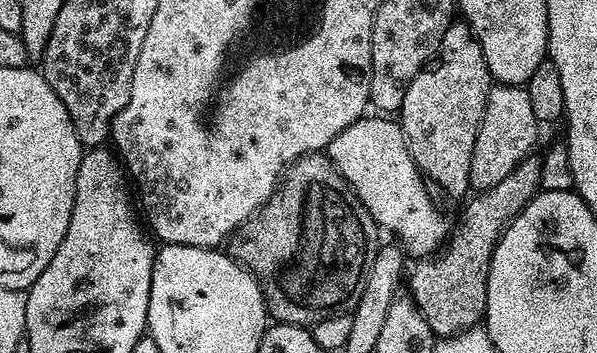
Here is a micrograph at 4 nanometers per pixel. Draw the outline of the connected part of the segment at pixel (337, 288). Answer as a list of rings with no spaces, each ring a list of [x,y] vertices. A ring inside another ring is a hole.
[[[317,153],[298,157],[284,168],[284,173],[280,176],[276,188],[272,190],[271,197],[233,235],[228,236],[226,251],[227,254],[231,255],[236,262],[244,266],[260,282],[260,288],[264,294],[264,304],[267,305],[268,314],[275,322],[293,323],[299,327],[311,328],[312,324],[318,321],[326,321],[335,315],[351,313],[358,305],[363,285],[366,284],[367,271],[371,267],[374,254],[372,231],[374,232],[374,224],[370,213],[364,208],[360,198],[352,191],[352,186],[344,180],[342,173],[338,173],[338,169],[332,163],[331,159],[328,158],[327,154]]]

